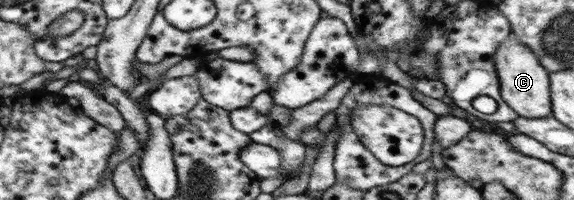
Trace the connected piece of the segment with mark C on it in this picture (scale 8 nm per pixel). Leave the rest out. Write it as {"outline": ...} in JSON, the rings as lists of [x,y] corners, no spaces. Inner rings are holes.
{"outline":[[[511,33],[497,46],[493,61],[496,65],[501,97],[518,116],[526,119],[552,116],[549,73],[529,46],[523,45],[516,35]]]}

